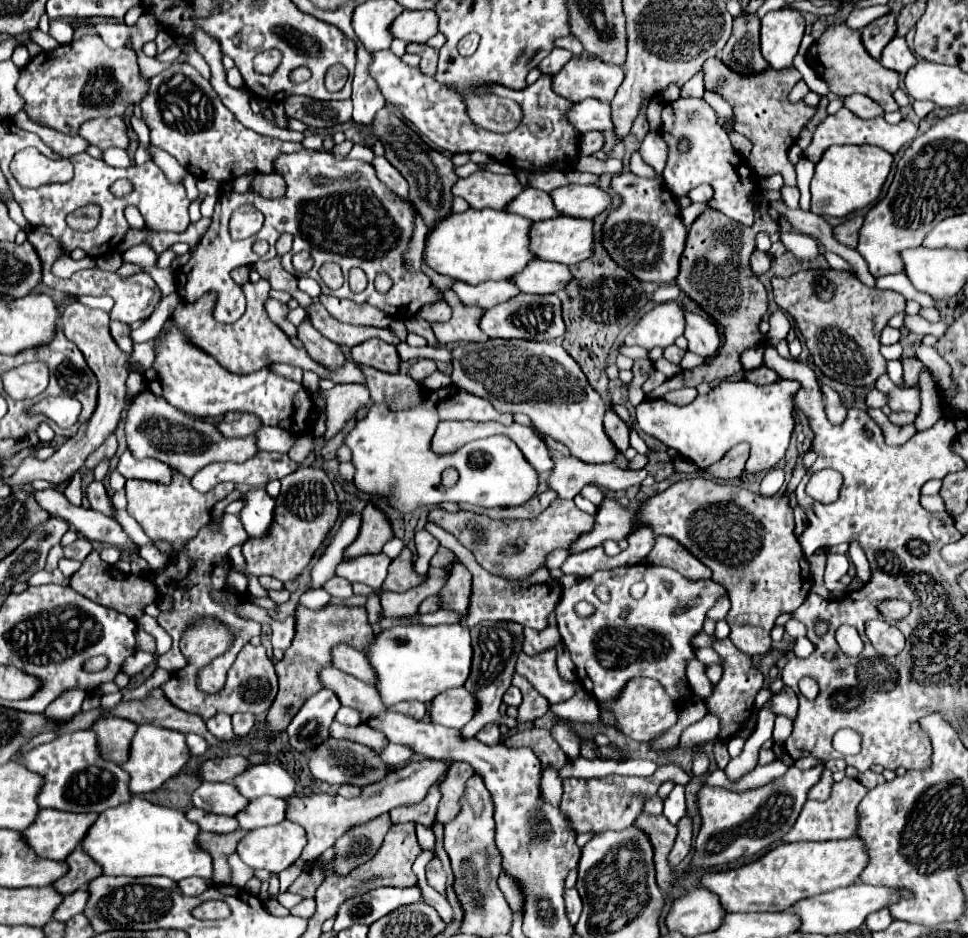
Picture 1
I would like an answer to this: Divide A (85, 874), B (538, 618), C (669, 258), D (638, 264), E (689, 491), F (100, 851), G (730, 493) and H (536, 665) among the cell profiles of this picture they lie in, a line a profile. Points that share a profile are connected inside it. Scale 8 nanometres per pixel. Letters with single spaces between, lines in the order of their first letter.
A
B
C D
E G
F
H

